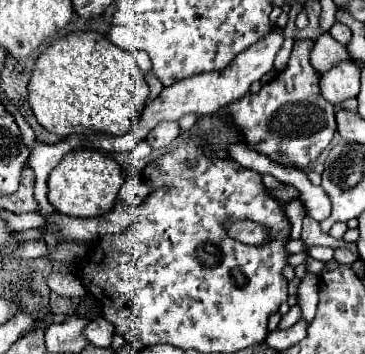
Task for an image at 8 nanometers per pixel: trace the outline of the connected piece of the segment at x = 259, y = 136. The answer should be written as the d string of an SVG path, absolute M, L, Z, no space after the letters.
M295 38L287 68L271 82L263 84L261 92L245 94L241 100L227 106L227 114L243 132L247 146L293 168L307 168L331 144L337 128L333 104L319 98L321 74L317 74L309 62L313 46L315 42L311 38Z

